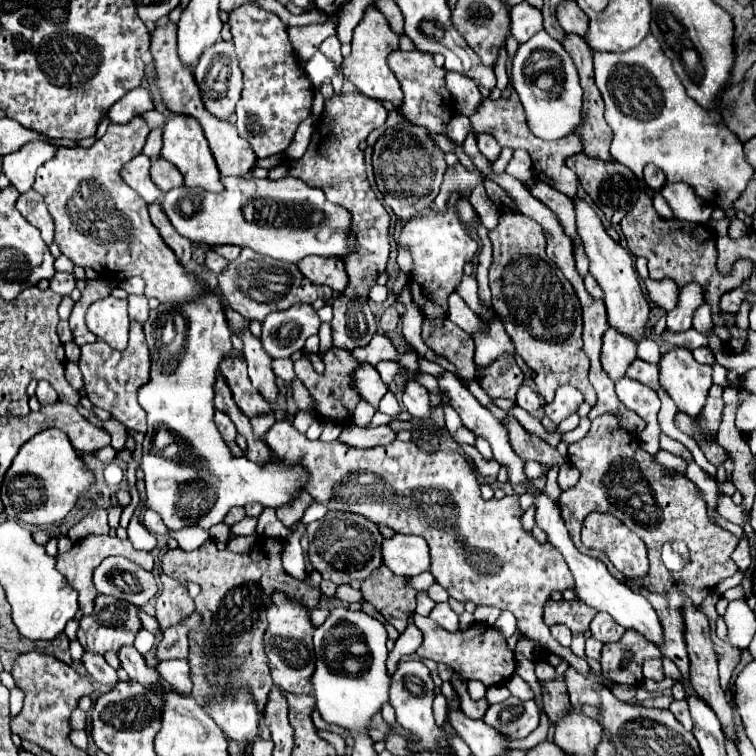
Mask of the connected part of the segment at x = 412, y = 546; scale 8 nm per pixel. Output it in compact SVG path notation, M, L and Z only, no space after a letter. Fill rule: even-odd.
M394 534L382 542L382 562L398 576L416 576L430 568L428 544L420 536Z

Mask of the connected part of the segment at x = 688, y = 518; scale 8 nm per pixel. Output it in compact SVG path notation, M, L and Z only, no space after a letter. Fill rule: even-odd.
M602 414L596 420L592 420L592 426L590 426L588 434L580 442L570 444L570 448L568 448L568 460L570 460L572 466L576 466L580 470L580 480L578 480L578 484L574 488L562 492L560 498L558 498L558 502L560 502L562 516L564 516L566 524L568 524L568 532L572 536L572 540L574 540L576 548L582 554L599 558L604 562L604 552L584 548L584 544L580 542L582 522L584 522L586 514L590 514L590 512L624 514L624 524L629 526L644 540L650 563L648 573L641 578L642 584L638 587L638 580L634 580L632 586L634 586L634 590L639 589L638 592L642 596L646 596L646 600L652 604L652 608L656 608L656 612L660 616L660 624L664 628L664 650L662 650L662 656L672 658L674 664L682 672L682 682L688 682L688 654L684 650L684 638L682 638L684 636L684 632L682 632L684 628L680 628L680 612L678 612L678 608L684 602L684 596L688 596L698 606L716 588L716 584L720 580L724 580L724 578L728 578L728 576L732 576L736 572L736 564L734 564L734 560L730 556L736 550L740 538L734 536L732 532L722 530L716 524L712 524L708 520L708 514L706 514L706 502L704 502L700 490L696 488L696 484L690 482L688 478L680 476L680 474L668 472L662 464L658 464L652 454L648 454L646 450L640 448L638 436L634 432L630 432L628 428L624 428L614 414ZM642 504L648 504L648 512L646 512L648 516L646 516L646 520L642 516L644 514ZM676 540L686 544L686 548L688 548L688 564L684 564L680 570L668 570L666 564L662 562L662 548L664 548L664 544L676 542Z

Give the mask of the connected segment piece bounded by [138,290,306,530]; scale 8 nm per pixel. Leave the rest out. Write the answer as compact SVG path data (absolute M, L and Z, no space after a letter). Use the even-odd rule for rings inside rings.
M210 290L190 302L160 304L156 310L150 310L150 316L144 322L144 336L152 358L150 380L138 390L138 402L148 414L148 430L144 434L140 460L146 484L146 506L158 512L170 530L184 528L184 524L188 524L188 516L176 516L176 492L180 492L180 484L184 484L184 480L192 480L192 476L204 476L204 484L212 484L212 488L216 488L216 508L212 508L208 516L192 520L192 524L204 530L222 524L224 516L234 506L260 502L262 506L276 508L290 502L298 490L304 488L306 470L288 466L282 460L258 466L245 455L232 456L214 424L216 374L220 362L232 350L226 310L220 296ZM166 322L168 340L164 340ZM162 428L170 430L176 438L182 438L182 442L190 446L192 460L170 461L156 452L154 436Z

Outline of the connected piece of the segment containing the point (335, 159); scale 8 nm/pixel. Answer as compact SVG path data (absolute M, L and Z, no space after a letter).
M344 92L334 94L326 100L322 120L320 120L320 144L318 136L314 136L310 148L298 160L288 160L288 168L270 168L268 178L278 180L286 176L294 176L310 184L312 188L320 188L328 202L342 206L352 216L352 234L348 240L350 252L344 256L344 266L348 274L348 286L340 296L332 300L332 346L354 350L356 340L370 340L376 332L376 320L368 306L368 292L376 284L378 276L386 270L390 242L388 242L388 224L390 216L384 206L378 202L374 190L370 188L366 166L364 166L364 152L360 144L368 138L374 128L386 124L388 110L376 98L368 98L360 92Z

